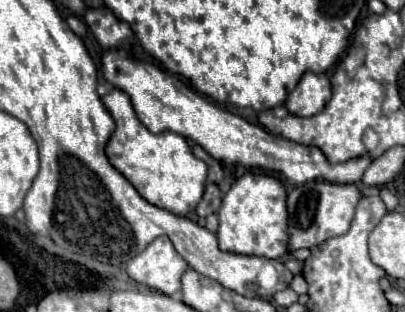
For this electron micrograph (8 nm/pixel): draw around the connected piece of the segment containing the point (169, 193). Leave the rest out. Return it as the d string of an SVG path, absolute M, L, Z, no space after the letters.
M112 90L102 98L102 102L116 122L116 130L106 146L106 156L112 166L120 170L140 192L140 196L150 204L168 210L176 216L188 216L188 212L196 210L204 194L206 164L192 154L188 142L180 134L170 130L152 134L138 120L130 96L122 90Z

